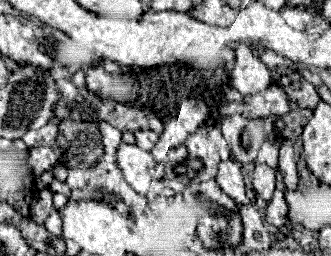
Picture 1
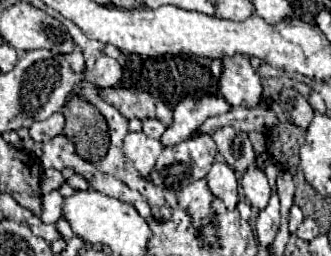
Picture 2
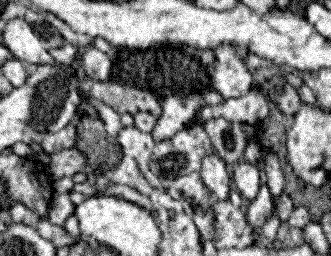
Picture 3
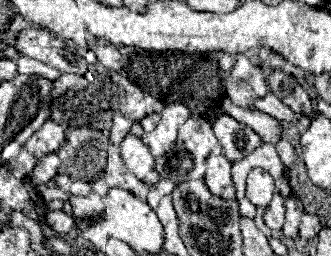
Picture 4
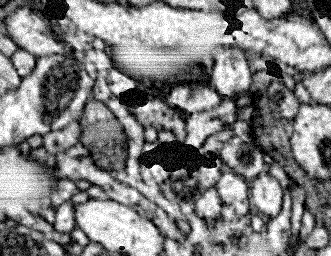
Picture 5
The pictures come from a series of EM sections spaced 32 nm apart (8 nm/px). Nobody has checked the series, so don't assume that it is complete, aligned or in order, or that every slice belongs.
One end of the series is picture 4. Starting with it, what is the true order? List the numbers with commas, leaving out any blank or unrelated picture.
4, 1, 3, 2, 5

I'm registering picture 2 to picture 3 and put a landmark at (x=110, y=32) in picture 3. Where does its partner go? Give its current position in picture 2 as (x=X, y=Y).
(x=121, y=39)

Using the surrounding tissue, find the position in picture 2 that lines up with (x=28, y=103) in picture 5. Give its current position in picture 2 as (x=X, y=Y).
(x=9, y=95)

